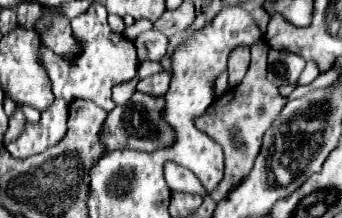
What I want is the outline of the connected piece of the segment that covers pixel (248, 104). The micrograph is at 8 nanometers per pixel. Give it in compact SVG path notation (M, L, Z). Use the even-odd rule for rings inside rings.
M264 41L254 43L250 47L250 53L252 53L252 63L250 63L250 69L248 69L244 81L238 87L228 89L222 97L218 97L208 107L208 111L202 117L198 117L198 121L196 121L196 125L202 131L206 131L224 149L224 155L226 155L224 179L220 181L216 193L210 195L214 201L226 199L228 193L250 173L254 159L260 151L260 143L262 143L266 129L272 125L272 121L278 117L280 109L286 105L286 99L280 97L278 89L272 83L268 83L268 79L266 79L268 45Z

